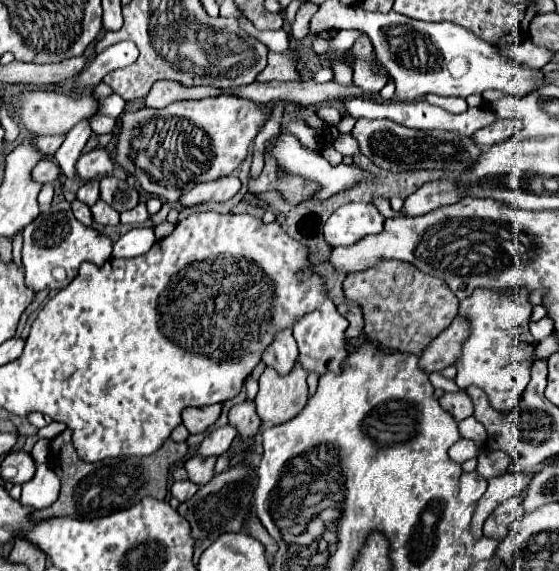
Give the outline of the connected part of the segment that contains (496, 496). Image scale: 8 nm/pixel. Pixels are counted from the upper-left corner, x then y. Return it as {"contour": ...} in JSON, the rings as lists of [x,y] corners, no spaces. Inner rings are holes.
{"contour":[[[513,471],[513,473],[503,473],[497,477],[491,477],[485,495],[477,503],[477,509],[475,509],[475,515],[471,521],[471,533],[475,537],[481,537],[483,535],[481,527],[485,523],[485,519],[493,513],[493,509],[497,505],[501,505],[503,501],[519,495],[523,489],[529,487],[529,483],[531,483],[531,475],[527,475],[525,471]]]}

